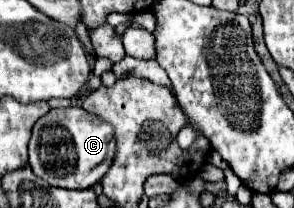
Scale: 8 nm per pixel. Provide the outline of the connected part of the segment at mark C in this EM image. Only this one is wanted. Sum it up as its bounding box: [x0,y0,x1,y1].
[29,107,115,189]

